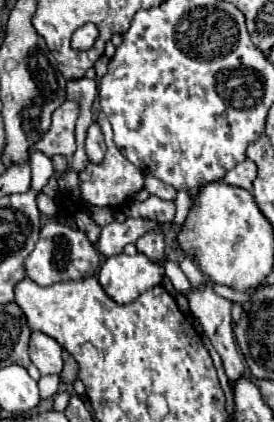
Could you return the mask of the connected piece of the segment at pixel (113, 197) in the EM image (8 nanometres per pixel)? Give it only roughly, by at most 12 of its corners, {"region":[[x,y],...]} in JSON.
{"region":[[98,121],[108,149],[102,163],[78,173],[80,197],[120,211],[144,187],[136,165],[112,141]]}

